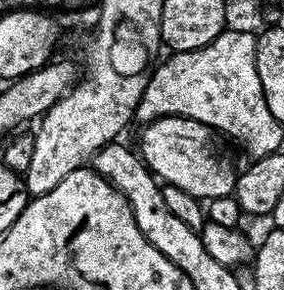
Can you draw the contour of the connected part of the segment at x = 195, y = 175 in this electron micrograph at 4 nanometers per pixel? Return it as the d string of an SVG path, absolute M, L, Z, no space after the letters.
M161 116L141 131L140 155L159 181L184 190L190 196L197 196L202 202L228 196L235 191L236 167L222 153L219 137L208 125L183 116Z

